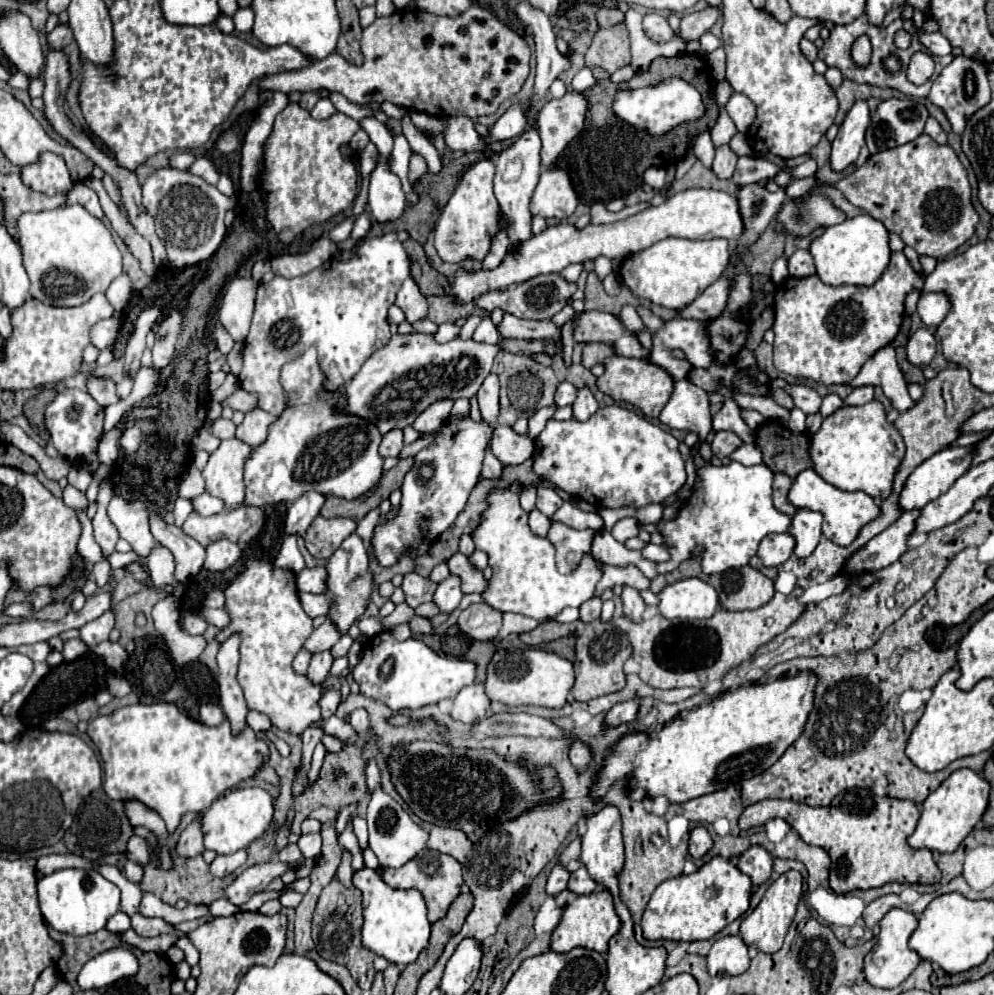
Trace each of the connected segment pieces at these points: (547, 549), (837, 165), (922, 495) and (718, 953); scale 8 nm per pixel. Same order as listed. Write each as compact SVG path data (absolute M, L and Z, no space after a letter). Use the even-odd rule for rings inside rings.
M518 485L488 495L488 507L482 513L482 523L472 539L476 549L490 555L492 579L490 587L482 593L484 603L498 611L512 611L544 621L558 615L564 607L580 607L594 595L594 587L602 577L602 563L594 557L584 557L582 563L570 573L560 575L556 569L556 551L548 539L532 535L528 527L528 513L518 503Z
M860 99L848 111L844 123L840 125L838 137L832 141L830 163L834 171L844 171L858 159L858 153L864 147L864 135L868 123L870 123L870 109L868 103Z
M950 447L934 453L922 465L914 469L908 477L906 487L900 495L900 507L904 511L922 509L926 503L934 501L946 493L958 477L962 477L972 467L974 447Z
M722 937L718 939L708 957L710 975L742 975L750 967L748 947L740 937Z

